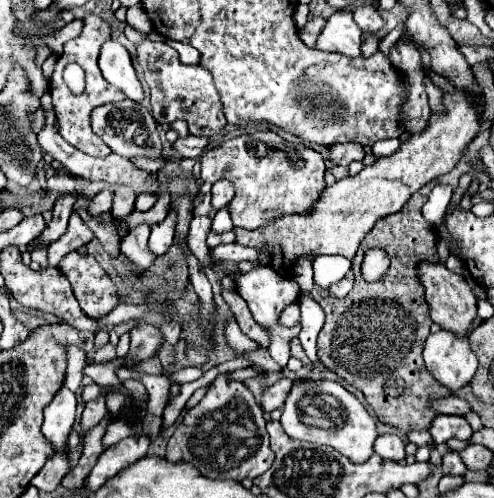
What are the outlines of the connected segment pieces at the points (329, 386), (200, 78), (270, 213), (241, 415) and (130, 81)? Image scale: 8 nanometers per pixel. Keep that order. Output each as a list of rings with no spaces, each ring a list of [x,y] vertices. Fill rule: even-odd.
[[[296,382],[296,392],[290,392],[282,412],[282,426],[286,434],[296,440],[332,446],[340,454],[348,456],[354,464],[362,464],[374,454],[374,442],[378,436],[376,422],[364,408],[364,404],[354,394],[350,394],[340,382]]]
[[[142,40],[140,44],[136,44],[136,52],[138,52],[138,64],[144,72],[144,80],[152,94],[152,114],[160,124],[186,120],[188,130],[194,136],[212,138],[220,134],[220,130],[226,126],[226,118],[222,114],[220,96],[216,92],[210,72],[206,72],[202,66],[182,64],[178,52],[166,42]]]
[[[274,132],[242,134],[212,148],[202,158],[202,180],[214,184],[220,178],[234,182],[236,196],[228,204],[238,228],[256,230],[286,214],[306,214],[324,190],[324,158],[320,152],[286,142]]]
[[[218,376],[206,396],[184,416],[166,446],[166,460],[192,462],[204,476],[236,480],[256,478],[274,462],[274,452],[264,428],[264,412],[252,392],[242,384]]]
[[[108,40],[100,50],[98,66],[100,66],[104,80],[108,80],[112,86],[120,88],[126,94],[126,98],[136,100],[136,102],[142,100],[142,96],[144,96],[142,84],[138,82],[136,72],[132,68],[130,54],[122,44]]]

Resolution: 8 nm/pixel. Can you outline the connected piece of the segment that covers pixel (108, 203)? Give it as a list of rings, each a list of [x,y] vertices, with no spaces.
[[[106,186],[102,192],[98,192],[98,194],[94,196],[94,200],[92,200],[92,204],[90,204],[90,212],[92,212],[94,216],[100,216],[100,214],[108,212],[108,210],[112,208],[112,196],[114,196],[112,188]]]

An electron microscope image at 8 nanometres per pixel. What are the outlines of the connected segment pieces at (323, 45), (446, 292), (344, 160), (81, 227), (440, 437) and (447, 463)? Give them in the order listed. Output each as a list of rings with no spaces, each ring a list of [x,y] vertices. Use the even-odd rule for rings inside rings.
[[[334,12],[328,18],[322,34],[318,36],[316,48],[324,52],[338,52],[356,58],[360,56],[360,44],[362,44],[362,32],[358,24],[352,20],[352,14]]]
[[[420,262],[418,264],[418,276],[420,276],[420,284],[426,290],[426,300],[430,304],[430,312],[432,312],[432,320],[438,322],[444,330],[452,330],[456,334],[466,334],[474,316],[476,316],[476,296],[472,292],[472,288],[468,286],[468,282],[450,272],[444,264],[436,262]]]
[[[356,142],[330,146],[330,158],[332,158],[336,164],[340,164],[340,166],[348,166],[348,164],[354,162],[354,160],[364,160],[364,156],[366,156],[364,146],[362,146],[362,144],[356,144]]]
[[[74,212],[74,214],[70,216],[66,234],[64,234],[60,240],[56,240],[56,242],[52,242],[52,244],[48,246],[48,264],[50,264],[52,268],[58,268],[58,266],[60,266],[60,260],[62,260],[66,254],[70,254],[72,250],[78,250],[80,246],[88,244],[92,238],[94,238],[92,230],[84,224],[84,220],[80,218],[80,214]]]
[[[442,414],[432,420],[428,432],[436,444],[448,442],[450,438],[470,440],[472,436],[472,428],[462,416],[442,416]]]
[[[450,450],[442,456],[440,468],[442,468],[442,474],[450,474],[450,476],[464,476],[464,472],[468,470],[464,468],[464,462],[460,460],[460,454],[456,450]]]

